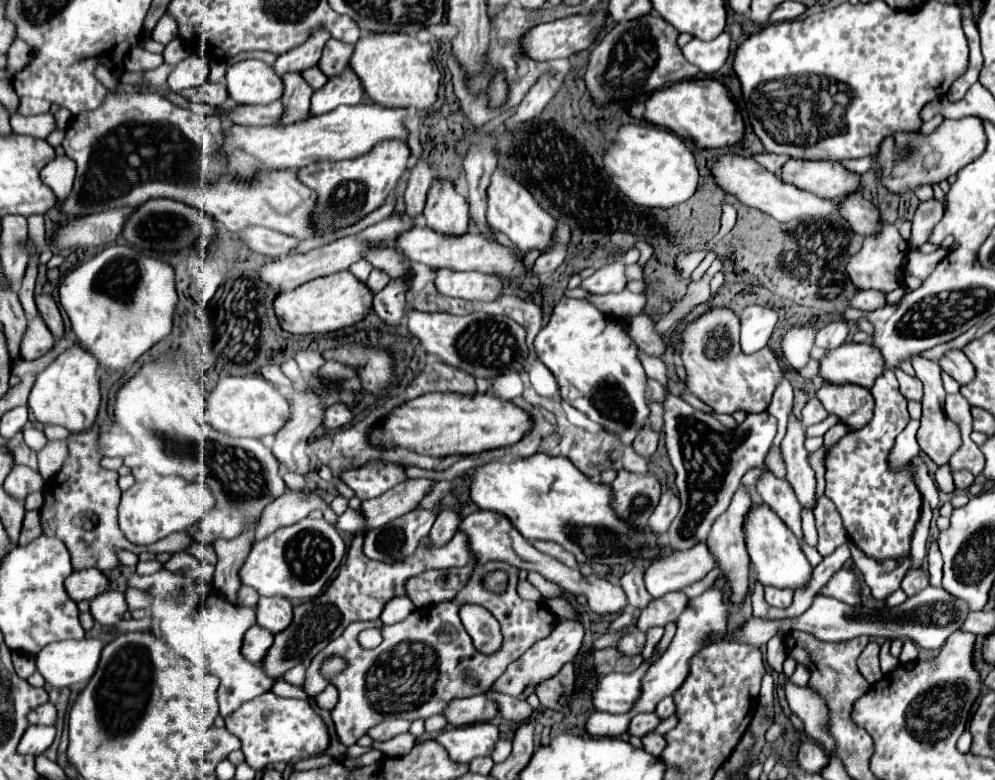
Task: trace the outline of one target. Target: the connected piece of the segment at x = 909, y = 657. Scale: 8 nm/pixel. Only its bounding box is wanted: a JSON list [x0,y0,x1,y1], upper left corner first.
[899,639,919,663]

